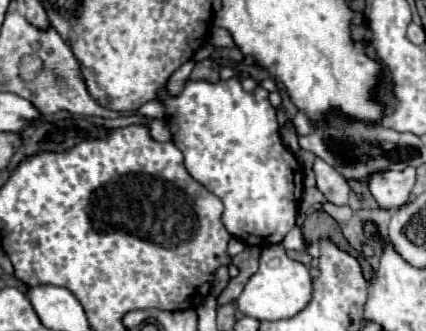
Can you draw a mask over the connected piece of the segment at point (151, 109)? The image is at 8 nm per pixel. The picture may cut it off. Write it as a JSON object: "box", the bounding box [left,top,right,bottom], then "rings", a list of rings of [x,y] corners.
{"box":[137,99,165,119],"rings":[[[153,99],[153,101],[145,103],[145,105],[141,105],[139,111],[137,111],[137,115],[139,117],[145,117],[145,119],[163,119],[165,117],[165,111],[163,111],[161,101],[159,99]]]}

